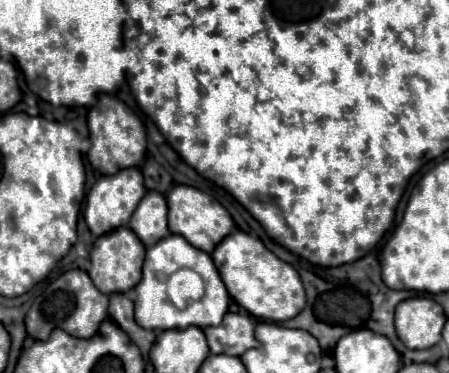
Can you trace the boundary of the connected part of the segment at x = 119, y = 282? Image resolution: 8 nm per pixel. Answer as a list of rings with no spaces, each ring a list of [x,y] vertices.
[[[125,226],[117,228],[117,230],[109,232],[109,236],[99,236],[95,240],[91,249],[89,276],[91,276],[93,284],[105,294],[127,292],[141,280],[143,256],[145,256],[145,246],[141,244],[141,240],[137,240],[137,236],[133,236],[133,232],[129,232],[129,228],[125,228]]]

